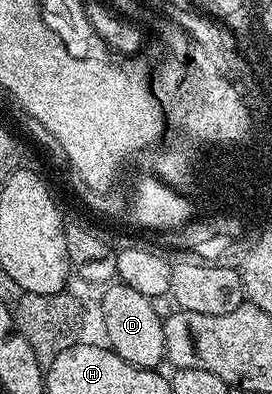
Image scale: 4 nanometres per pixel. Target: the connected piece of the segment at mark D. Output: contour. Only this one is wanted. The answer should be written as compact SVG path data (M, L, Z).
M110 283L105 286L102 307L111 349L119 355L119 359L140 369L157 369L160 361L166 360L163 335L165 323L162 314L157 314L153 305L156 304L147 295L139 295L139 291L130 285Z

